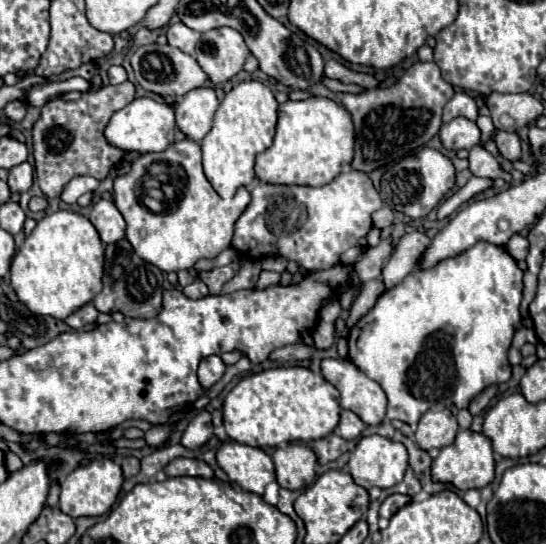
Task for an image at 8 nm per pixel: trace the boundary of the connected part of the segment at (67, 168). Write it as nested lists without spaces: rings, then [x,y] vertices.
[[[103,85],[99,91],[91,93],[83,93],[81,99],[77,101],[65,101],[61,97],[57,99],[49,99],[43,109],[41,109],[41,117],[37,119],[35,127],[33,127],[33,149],[35,149],[35,171],[37,171],[37,179],[39,179],[39,187],[47,197],[59,197],[61,189],[79,175],[89,175],[95,177],[99,181],[103,181],[109,171],[121,161],[121,157],[125,155],[121,149],[111,147],[105,137],[103,137],[103,129],[107,125],[107,121],[111,119],[111,115],[119,109],[123,109],[125,105],[129,105],[135,99],[135,87],[133,85]]]

